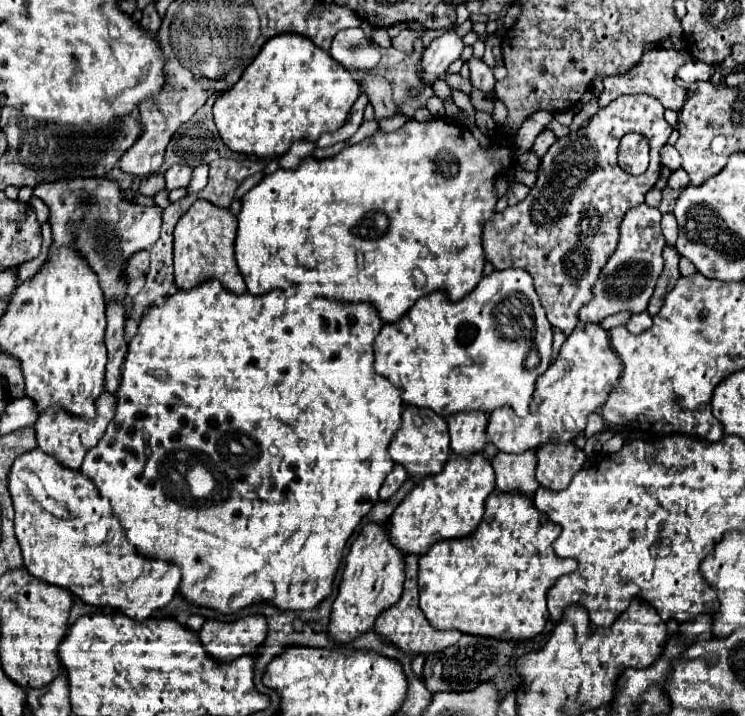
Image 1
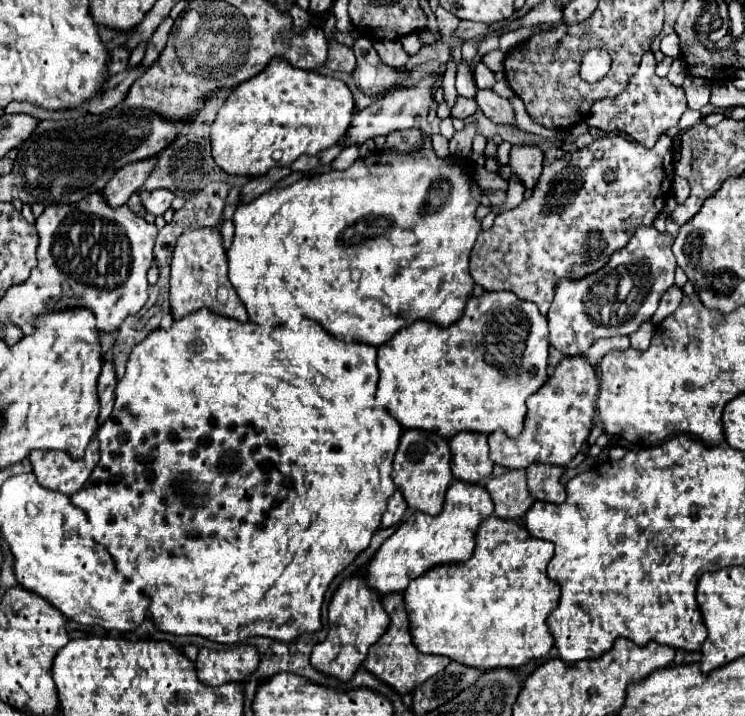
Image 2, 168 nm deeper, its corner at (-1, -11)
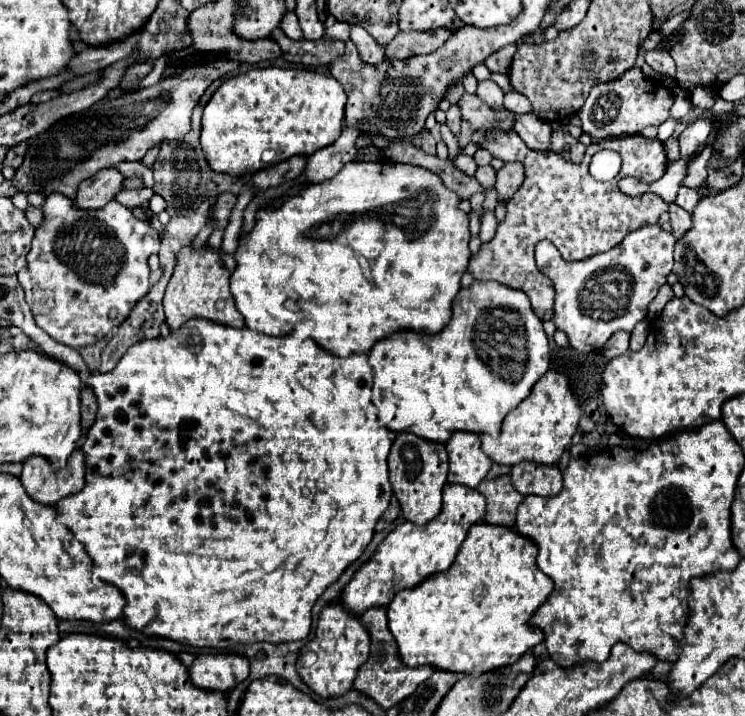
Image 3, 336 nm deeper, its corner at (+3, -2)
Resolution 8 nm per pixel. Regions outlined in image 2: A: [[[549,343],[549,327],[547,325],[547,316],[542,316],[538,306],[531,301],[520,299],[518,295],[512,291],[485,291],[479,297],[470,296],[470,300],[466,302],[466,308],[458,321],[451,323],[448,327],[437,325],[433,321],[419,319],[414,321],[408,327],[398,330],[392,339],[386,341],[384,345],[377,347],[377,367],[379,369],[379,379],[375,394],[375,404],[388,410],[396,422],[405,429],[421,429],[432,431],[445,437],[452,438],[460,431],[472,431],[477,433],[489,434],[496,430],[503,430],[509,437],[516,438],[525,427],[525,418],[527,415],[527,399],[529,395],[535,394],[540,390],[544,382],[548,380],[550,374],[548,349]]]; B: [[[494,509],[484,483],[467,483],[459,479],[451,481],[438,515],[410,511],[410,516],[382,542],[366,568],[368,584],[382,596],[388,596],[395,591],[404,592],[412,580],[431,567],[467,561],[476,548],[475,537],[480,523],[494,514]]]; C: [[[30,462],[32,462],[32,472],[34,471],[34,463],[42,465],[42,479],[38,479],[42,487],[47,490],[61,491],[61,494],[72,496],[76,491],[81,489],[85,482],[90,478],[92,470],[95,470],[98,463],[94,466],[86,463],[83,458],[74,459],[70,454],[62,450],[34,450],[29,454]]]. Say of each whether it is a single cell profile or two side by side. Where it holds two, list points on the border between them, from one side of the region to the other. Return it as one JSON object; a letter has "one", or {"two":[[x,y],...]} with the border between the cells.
{"A":"one","B":"one","C":"one"}

